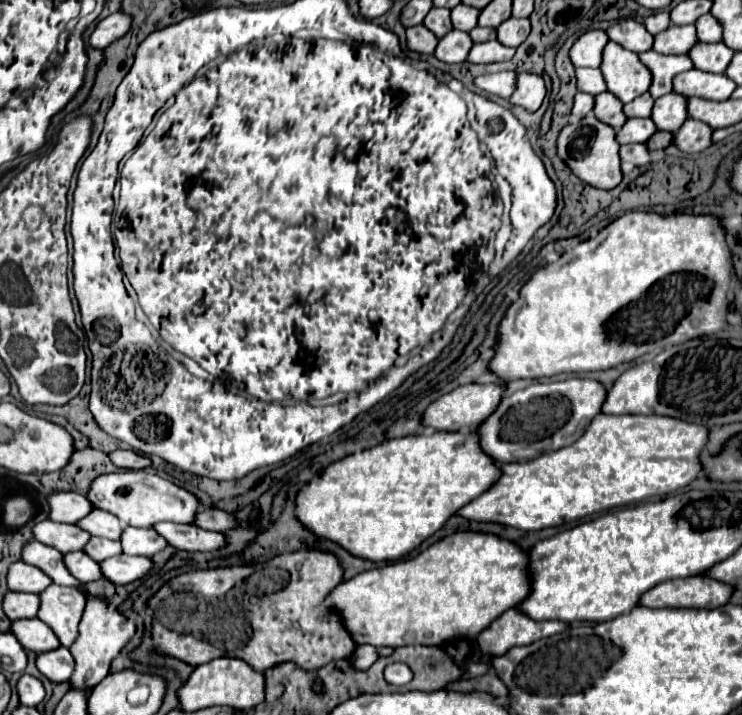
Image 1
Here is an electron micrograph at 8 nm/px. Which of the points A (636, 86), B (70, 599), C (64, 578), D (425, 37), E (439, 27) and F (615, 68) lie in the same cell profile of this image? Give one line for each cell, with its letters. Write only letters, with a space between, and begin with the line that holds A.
A F
B
C
D
E

